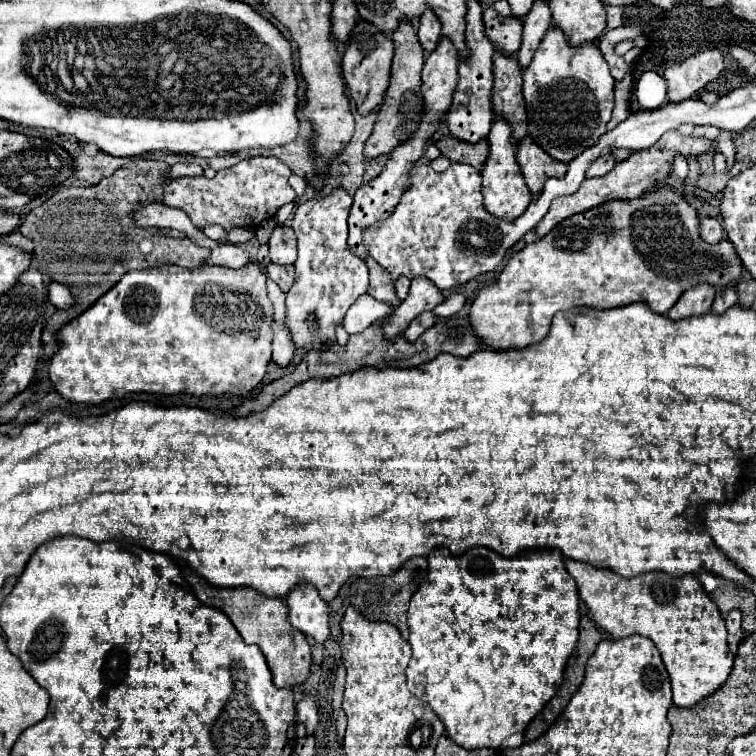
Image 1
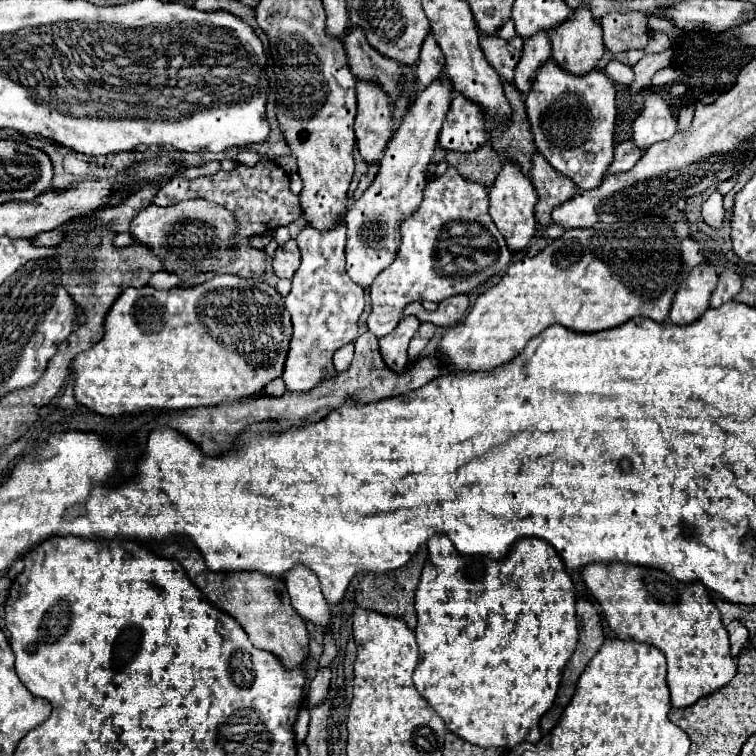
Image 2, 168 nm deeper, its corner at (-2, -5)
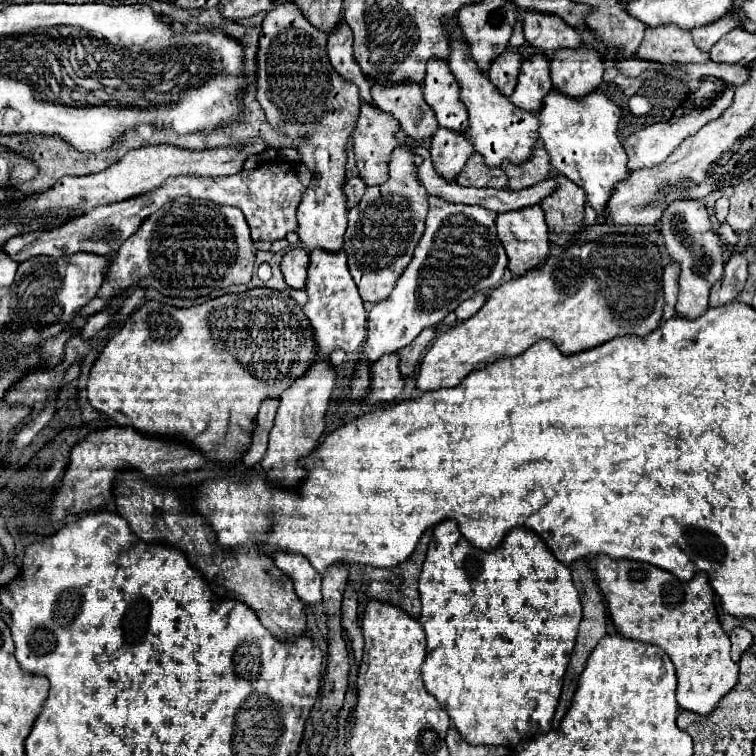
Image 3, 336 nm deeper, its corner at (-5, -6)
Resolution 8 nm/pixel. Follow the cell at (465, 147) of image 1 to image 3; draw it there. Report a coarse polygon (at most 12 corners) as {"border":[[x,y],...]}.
{"border":[[475,152],[457,176],[461,186],[505,188],[503,168]]}

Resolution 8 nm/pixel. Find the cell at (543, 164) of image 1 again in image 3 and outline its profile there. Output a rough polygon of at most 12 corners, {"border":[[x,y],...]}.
{"border":[[561,174],[541,208],[549,240],[581,230],[585,192]]}

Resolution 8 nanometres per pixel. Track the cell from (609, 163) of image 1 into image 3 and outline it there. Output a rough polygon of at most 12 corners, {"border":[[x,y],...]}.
{"border":[[735,86],[709,108],[653,124],[625,142],[629,172],[663,162],[689,134],[731,104]]}

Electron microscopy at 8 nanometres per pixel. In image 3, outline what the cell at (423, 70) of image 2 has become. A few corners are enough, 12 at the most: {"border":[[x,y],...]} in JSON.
{"border":[[445,60],[427,62],[423,92],[439,126],[467,130],[467,108]]}

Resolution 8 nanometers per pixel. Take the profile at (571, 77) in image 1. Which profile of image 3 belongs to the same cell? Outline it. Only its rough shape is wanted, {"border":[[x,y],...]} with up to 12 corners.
{"border":[[555,88],[537,112],[551,166],[601,216],[625,180],[621,108]]}

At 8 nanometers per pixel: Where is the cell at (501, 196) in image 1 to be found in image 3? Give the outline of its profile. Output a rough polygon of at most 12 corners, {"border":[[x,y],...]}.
{"border":[[539,204],[499,212],[497,234],[517,276],[549,254]]}

